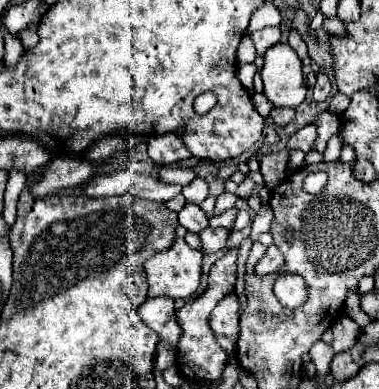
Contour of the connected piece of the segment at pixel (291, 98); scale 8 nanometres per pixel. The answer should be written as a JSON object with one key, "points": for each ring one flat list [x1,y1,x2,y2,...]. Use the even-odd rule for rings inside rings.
{"points":[[277,43,265,53,261,79,267,99,277,107,297,107,307,95,301,59,287,43]]}

